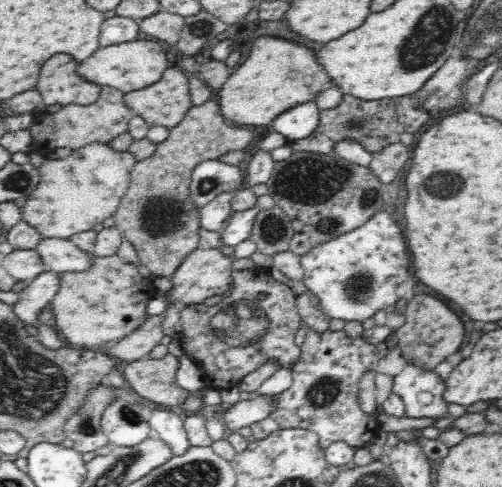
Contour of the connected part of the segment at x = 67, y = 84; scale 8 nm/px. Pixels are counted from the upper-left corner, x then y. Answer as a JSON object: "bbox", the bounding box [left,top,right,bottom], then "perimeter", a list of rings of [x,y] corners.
{"bbox":[38,54,100,106],"perimeter":[[[54,54],[40,70],[38,90],[43,106],[51,104],[81,104],[88,106],[100,98],[100,84],[88,82],[77,73],[78,62],[66,54]]]}

